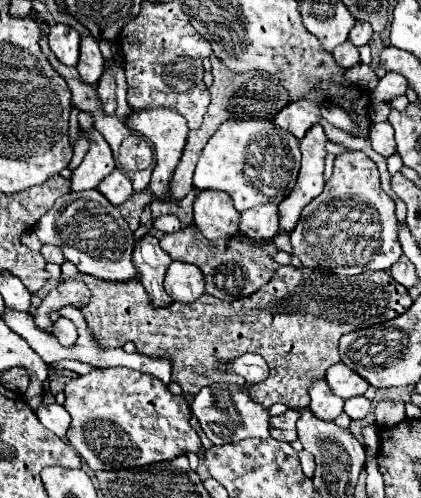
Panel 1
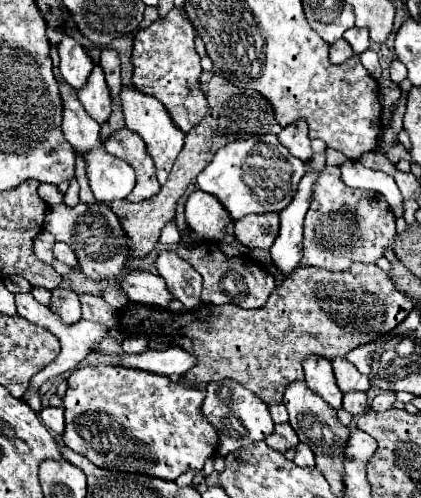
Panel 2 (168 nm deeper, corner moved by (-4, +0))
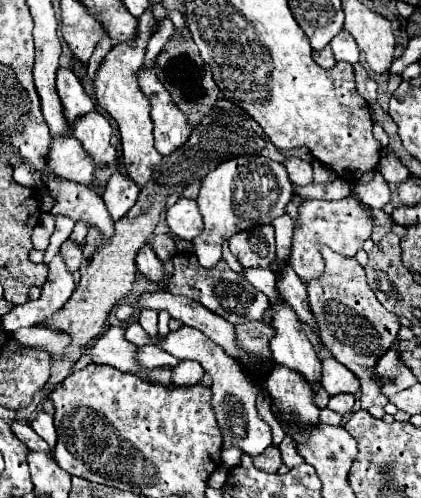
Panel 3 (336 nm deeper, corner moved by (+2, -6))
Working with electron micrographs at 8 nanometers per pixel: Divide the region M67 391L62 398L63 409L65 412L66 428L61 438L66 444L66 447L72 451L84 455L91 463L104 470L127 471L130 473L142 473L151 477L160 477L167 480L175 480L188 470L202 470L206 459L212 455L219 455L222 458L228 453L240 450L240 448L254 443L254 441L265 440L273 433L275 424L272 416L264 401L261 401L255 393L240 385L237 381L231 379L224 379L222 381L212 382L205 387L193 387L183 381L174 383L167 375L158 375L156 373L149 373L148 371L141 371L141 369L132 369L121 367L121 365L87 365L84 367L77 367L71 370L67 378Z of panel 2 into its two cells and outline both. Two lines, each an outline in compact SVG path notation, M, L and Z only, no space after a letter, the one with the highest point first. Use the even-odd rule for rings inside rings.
M87 365L84 367L77 367L71 370L67 378L67 391L62 398L63 409L65 412L66 428L61 438L66 444L66 447L72 451L84 455L91 463L104 470L127 471L130 473L142 473L151 477L160 477L167 480L175 480L188 470L202 470L206 459L212 455L217 455L218 434L214 427L208 424L201 415L201 403L205 396L204 387L193 387L183 381L174 383L167 375L158 375L156 373L149 373L148 371L141 371L141 369L132 369L121 367L121 365Z
M224 379L212 382L204 388L201 415L218 434L217 455L223 458L254 441L265 440L273 433L275 424L268 409L269 405L237 381Z

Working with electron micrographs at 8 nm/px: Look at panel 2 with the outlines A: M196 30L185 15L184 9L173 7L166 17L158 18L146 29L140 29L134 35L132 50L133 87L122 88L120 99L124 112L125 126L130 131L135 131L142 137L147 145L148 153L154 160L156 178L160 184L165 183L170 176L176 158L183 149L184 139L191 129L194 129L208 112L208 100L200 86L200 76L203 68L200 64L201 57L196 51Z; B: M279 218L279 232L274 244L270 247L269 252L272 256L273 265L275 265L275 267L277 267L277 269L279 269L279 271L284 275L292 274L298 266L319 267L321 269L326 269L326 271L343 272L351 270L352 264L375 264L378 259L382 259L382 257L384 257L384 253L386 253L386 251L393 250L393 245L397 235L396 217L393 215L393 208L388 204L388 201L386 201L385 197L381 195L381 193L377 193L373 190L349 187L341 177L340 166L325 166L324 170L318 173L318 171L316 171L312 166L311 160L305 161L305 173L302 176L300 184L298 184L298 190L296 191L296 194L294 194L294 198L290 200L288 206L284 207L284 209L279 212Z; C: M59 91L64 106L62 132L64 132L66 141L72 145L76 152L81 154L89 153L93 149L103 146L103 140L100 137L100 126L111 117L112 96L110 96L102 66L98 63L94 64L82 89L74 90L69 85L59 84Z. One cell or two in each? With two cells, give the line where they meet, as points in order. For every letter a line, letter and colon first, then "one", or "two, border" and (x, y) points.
A: two, border (132, 87), (139, 92), (157, 98), (165, 106), (173, 122), (187, 133)
B: two, border (319, 173), (313, 184), (311, 202), (302, 222), (302, 255), (299, 261), (300, 265)
C: two, border (77, 90), (77, 100), (100, 124)

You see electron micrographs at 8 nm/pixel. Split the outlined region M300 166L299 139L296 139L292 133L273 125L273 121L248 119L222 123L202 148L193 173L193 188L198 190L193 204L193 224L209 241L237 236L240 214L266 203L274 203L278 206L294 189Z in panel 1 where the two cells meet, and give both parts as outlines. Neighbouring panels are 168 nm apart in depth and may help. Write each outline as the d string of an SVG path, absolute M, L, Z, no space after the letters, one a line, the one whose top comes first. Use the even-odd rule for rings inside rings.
M260 119L229 120L220 125L218 131L208 139L193 173L193 188L198 191L223 191L232 198L233 205L241 214L252 207L266 203L278 206L284 201L297 181L301 166L299 139L284 129L273 125L273 121Z
M198 191L194 199L193 224L209 241L237 236L240 214L223 191Z

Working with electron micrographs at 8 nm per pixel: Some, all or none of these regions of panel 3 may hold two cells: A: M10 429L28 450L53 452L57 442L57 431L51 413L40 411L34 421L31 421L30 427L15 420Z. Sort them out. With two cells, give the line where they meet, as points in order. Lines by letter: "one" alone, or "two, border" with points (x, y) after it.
A: two, border (31, 426), (41, 438), (52, 448)

